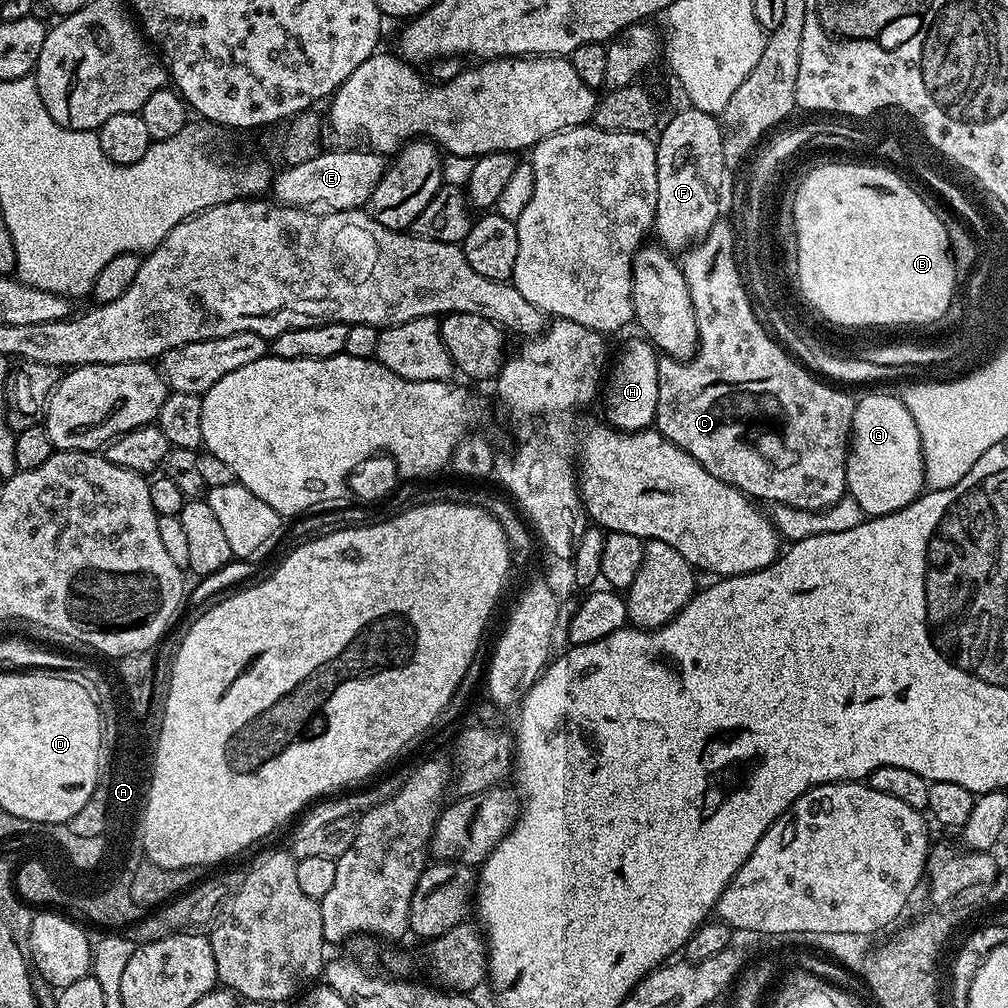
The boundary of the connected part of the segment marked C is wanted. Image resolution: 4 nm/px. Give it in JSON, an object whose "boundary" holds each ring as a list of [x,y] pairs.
{"boundary":[[[721,218],[717,220],[716,225],[703,236],[700,243],[695,245],[684,258],[682,267],[686,278],[686,286],[690,290],[690,302],[694,302],[694,314],[698,322],[700,342],[696,345],[696,355],[687,362],[675,360],[673,356],[661,355],[659,357],[657,362],[658,406],[654,423],[655,431],[662,433],[670,442],[674,442],[674,446],[686,450],[686,454],[690,454],[690,458],[694,458],[702,467],[710,470],[710,474],[714,474],[714,478],[734,486],[753,501],[772,500],[771,503],[773,505],[785,504],[791,508],[814,510],[815,512],[834,506],[846,495],[848,487],[846,482],[846,462],[848,461],[848,445],[852,435],[852,419],[856,409],[856,400],[853,397],[848,397],[843,392],[845,390],[843,387],[833,386],[831,383],[821,379],[819,375],[809,371],[797,359],[789,355],[774,339],[773,333],[761,324],[752,306],[752,297],[749,296],[745,277],[742,275],[742,264],[738,259],[736,233],[733,232],[733,226],[727,219]]]}

